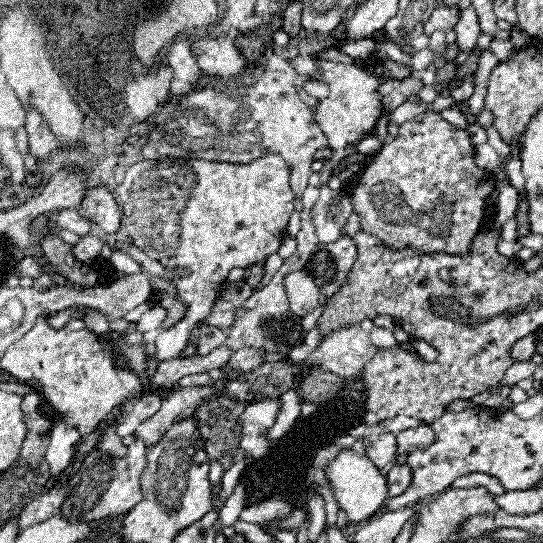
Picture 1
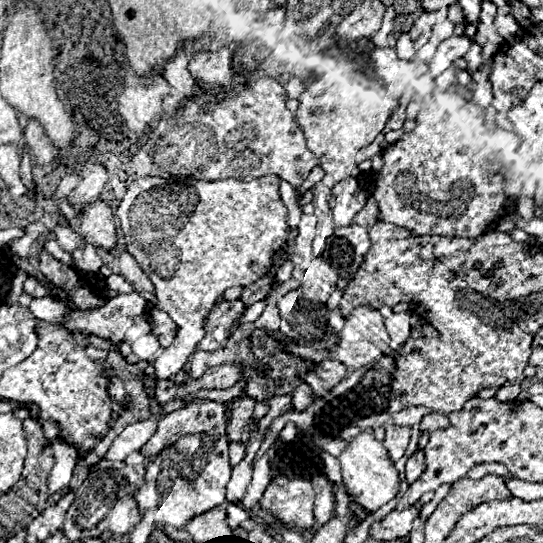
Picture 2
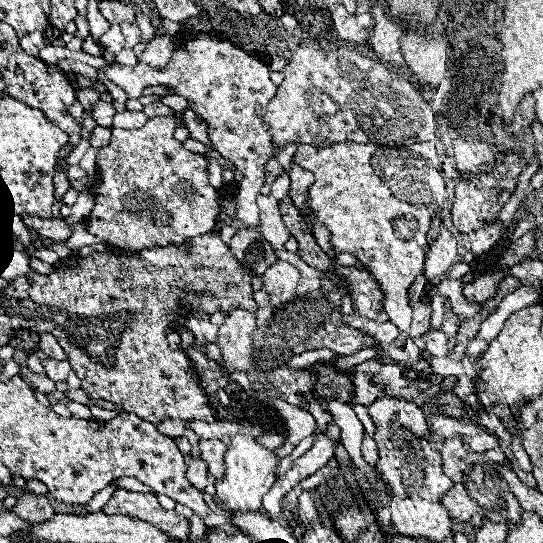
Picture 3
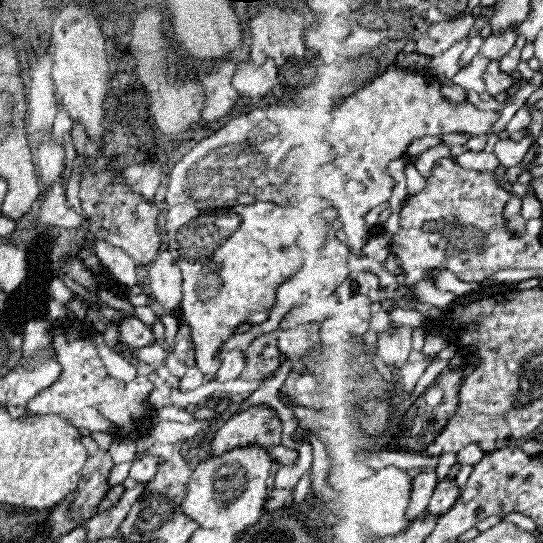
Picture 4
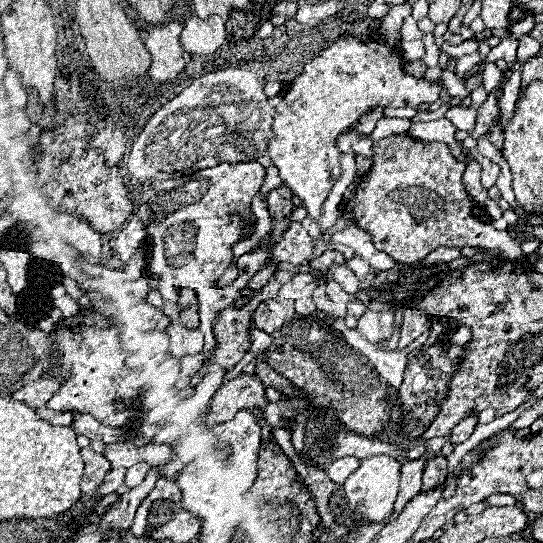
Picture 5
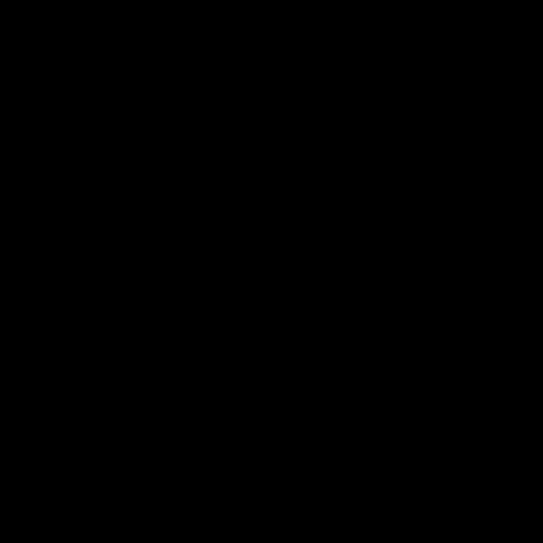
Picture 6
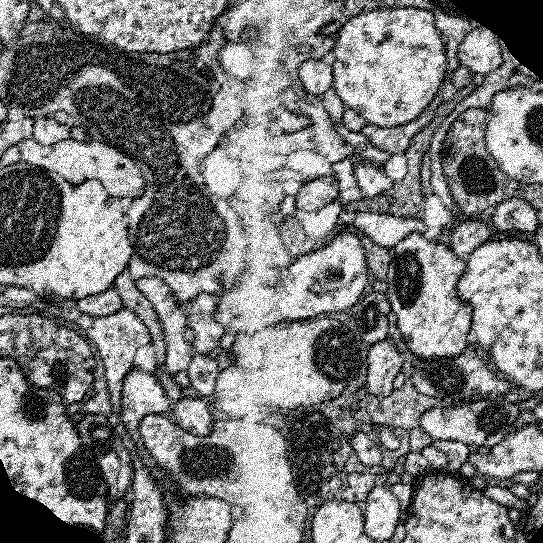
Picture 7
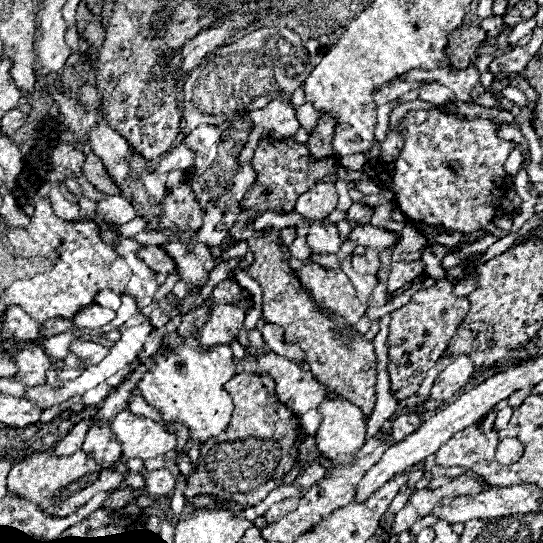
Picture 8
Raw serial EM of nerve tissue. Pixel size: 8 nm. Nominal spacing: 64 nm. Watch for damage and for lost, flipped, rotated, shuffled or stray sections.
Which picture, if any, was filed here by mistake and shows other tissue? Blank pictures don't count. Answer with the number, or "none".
7

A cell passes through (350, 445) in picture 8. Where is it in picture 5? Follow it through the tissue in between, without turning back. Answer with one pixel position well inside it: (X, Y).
(373, 490)

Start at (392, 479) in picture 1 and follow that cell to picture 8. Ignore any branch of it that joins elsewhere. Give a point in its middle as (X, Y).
(406, 424)

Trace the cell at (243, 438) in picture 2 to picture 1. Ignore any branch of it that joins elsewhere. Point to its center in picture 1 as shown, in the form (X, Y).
(219, 419)

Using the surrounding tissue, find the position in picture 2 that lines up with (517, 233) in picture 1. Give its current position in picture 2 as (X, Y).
(536, 222)

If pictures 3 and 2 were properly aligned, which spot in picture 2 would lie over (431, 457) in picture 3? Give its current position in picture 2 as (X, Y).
(153, 466)

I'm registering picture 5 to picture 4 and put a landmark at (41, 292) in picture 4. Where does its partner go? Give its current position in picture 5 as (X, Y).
(51, 294)

